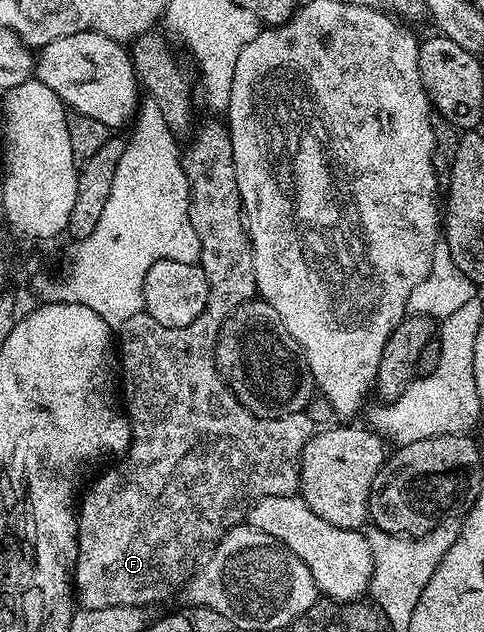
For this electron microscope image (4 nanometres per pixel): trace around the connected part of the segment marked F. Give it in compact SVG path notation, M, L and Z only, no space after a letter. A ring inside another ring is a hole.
M213 121L205 125L189 141L189 146L184 146L181 153L181 166L189 180L189 218L191 227L195 227L195 235L199 235L201 244L200 267L207 275L207 303L195 319L195 323L187 323L187 327L163 327L163 323L155 323L151 315L144 311L131 315L127 323L119 327L119 385L125 389L125 405L123 401L123 412L129 418L129 426L133 432L133 438L129 444L129 450L123 455L122 463L118 469L109 469L89 489L85 502L80 502L77 509L77 566L73 569L71 578L75 586L75 601L82 609L98 609L99 607L119 607L120 605L140 605L150 607L157 605L160 601L169 601L173 596L178 596L179 590L189 580L198 560L197 552L210 543L221 540L222 535L229 529L235 528L246 520L249 506L258 501L260 497L292 497L298 492L301 483L301 456L303 447L313 438L315 426L314 418L308 412L292 413L282 417L256 417L251 410L243 407L243 403L229 389L229 384L221 378L217 370L217 360L213 358L213 352L217 346L217 336L228 319L229 314L237 309L245 301L254 300L257 293L255 283L255 263L253 252L249 242L249 233L245 230L245 218L241 215L241 196L239 187L235 183L235 163L231 155L231 139L229 130L224 124Z

